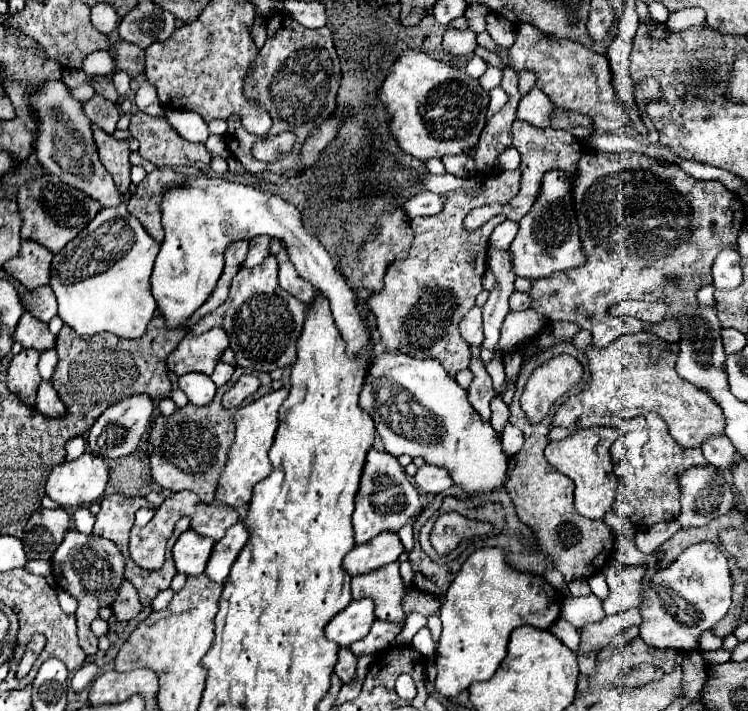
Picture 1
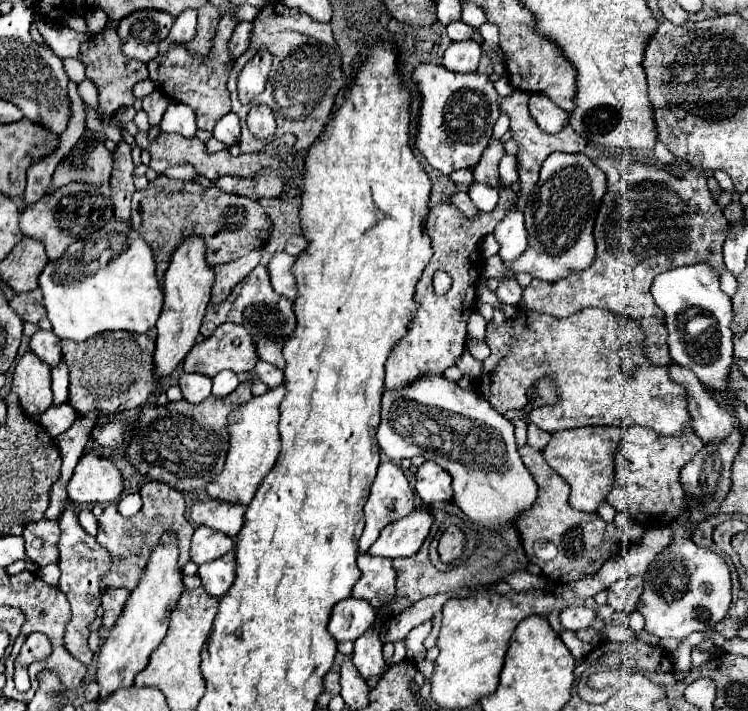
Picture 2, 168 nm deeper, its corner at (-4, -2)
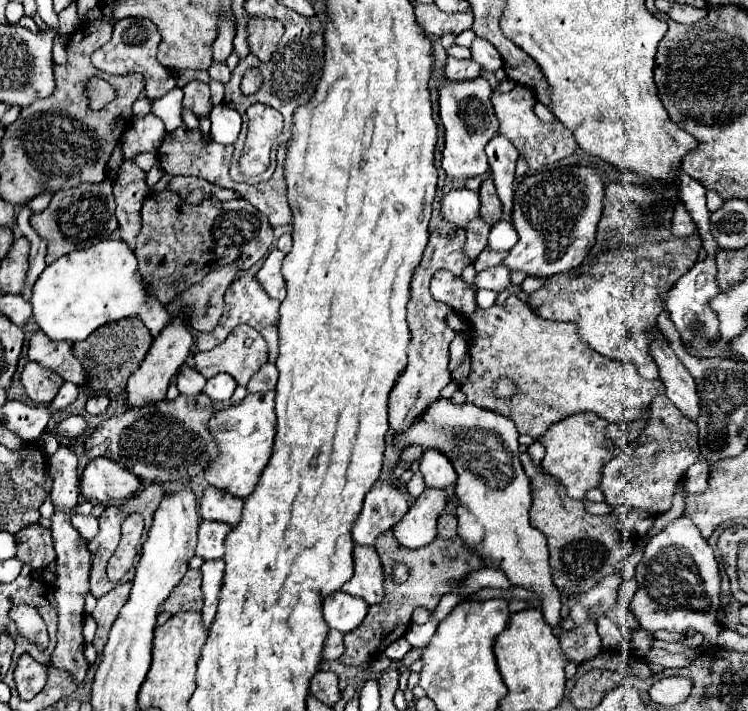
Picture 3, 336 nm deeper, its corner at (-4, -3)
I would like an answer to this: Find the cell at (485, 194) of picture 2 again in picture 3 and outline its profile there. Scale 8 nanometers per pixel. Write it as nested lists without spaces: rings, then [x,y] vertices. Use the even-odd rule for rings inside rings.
[[[499,221],[491,227],[489,249],[493,251],[509,251],[517,243],[517,231],[509,221]]]

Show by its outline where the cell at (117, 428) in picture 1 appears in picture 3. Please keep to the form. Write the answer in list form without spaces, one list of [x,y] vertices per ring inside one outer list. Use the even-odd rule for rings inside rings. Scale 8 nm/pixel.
[[[71,415],[63,421],[59,421],[55,427],[53,427],[53,433],[55,435],[61,435],[61,437],[69,437],[69,439],[75,439],[77,435],[85,433],[87,431],[87,423],[81,415]]]

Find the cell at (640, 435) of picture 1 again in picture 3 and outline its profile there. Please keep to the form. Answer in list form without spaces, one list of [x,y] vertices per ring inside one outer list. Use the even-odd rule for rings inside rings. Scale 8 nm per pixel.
[[[657,395],[657,399],[653,399],[651,413],[649,427],[643,431],[639,441],[631,443],[621,455],[603,467],[599,487],[605,491],[605,501],[609,505],[629,505],[649,513],[669,511],[677,481],[699,457],[697,425],[691,419],[687,421],[685,415],[681,415],[681,411],[677,411],[677,407],[673,407],[665,395]]]

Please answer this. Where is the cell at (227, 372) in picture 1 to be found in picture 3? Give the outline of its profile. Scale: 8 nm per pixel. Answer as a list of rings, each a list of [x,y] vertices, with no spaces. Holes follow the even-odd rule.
[[[221,373],[221,375],[211,377],[205,383],[203,393],[209,395],[211,401],[229,401],[231,395],[233,395],[233,391],[235,391],[235,387],[237,387],[237,383],[233,383],[233,377]]]

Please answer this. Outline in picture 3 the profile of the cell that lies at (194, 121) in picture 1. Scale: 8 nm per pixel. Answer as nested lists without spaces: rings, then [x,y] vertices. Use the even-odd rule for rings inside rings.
[[[173,87],[169,93],[165,93],[161,99],[153,101],[153,115],[159,117],[165,123],[167,131],[175,131],[181,121],[181,87]]]

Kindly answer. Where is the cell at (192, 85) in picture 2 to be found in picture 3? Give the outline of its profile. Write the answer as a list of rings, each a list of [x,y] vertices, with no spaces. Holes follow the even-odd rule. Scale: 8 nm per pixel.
[[[191,81],[183,87],[183,107],[193,111],[197,117],[199,115],[209,115],[209,111],[213,109],[211,103],[211,93],[209,93],[209,85],[203,81]]]

